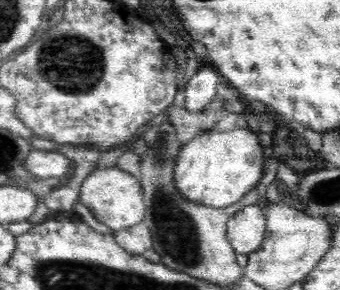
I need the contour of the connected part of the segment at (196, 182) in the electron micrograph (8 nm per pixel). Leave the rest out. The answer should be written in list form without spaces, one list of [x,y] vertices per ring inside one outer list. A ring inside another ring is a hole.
[[[248,129],[212,131],[197,135],[184,144],[176,159],[175,186],[184,198],[220,209],[240,201],[258,185],[264,173],[264,157],[258,137]]]

